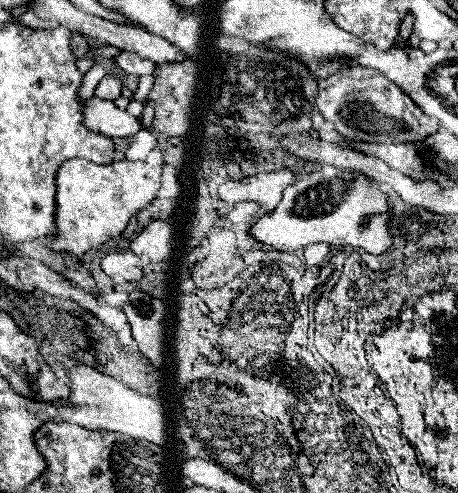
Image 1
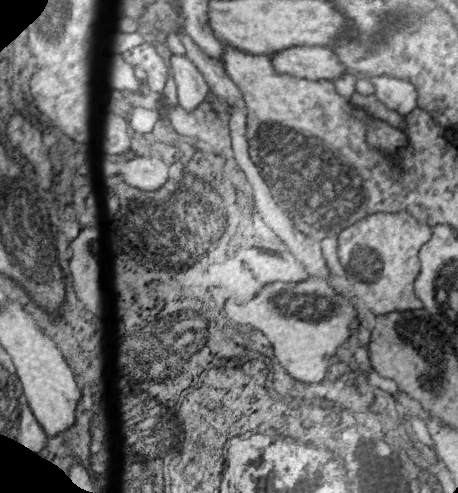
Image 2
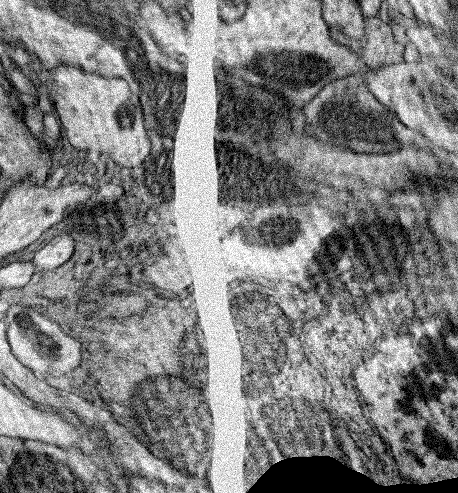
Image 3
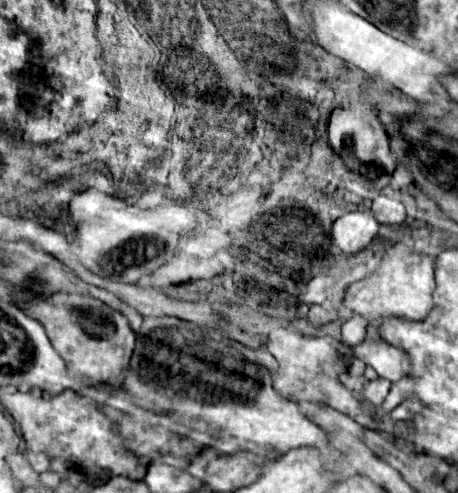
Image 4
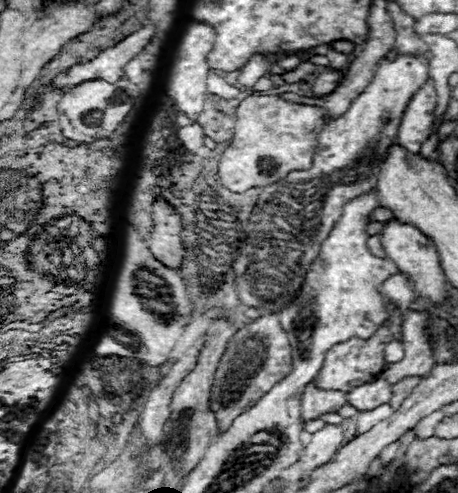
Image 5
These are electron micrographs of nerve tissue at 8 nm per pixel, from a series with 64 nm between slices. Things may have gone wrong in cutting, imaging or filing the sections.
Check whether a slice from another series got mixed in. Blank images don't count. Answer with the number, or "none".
none

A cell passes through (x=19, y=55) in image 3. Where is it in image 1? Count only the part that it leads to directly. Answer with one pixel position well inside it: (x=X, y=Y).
(x=128, y=61)

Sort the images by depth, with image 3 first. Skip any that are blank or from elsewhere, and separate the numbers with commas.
3, 5, 1, 4, 2

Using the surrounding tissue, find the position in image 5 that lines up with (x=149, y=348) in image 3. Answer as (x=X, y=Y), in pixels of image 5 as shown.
(x=72, y=189)

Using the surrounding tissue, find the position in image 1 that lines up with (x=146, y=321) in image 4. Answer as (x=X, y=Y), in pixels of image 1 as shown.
(x=306, y=125)

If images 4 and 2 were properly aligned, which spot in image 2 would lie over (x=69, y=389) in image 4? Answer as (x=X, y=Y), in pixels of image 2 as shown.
(x=430, y=224)

